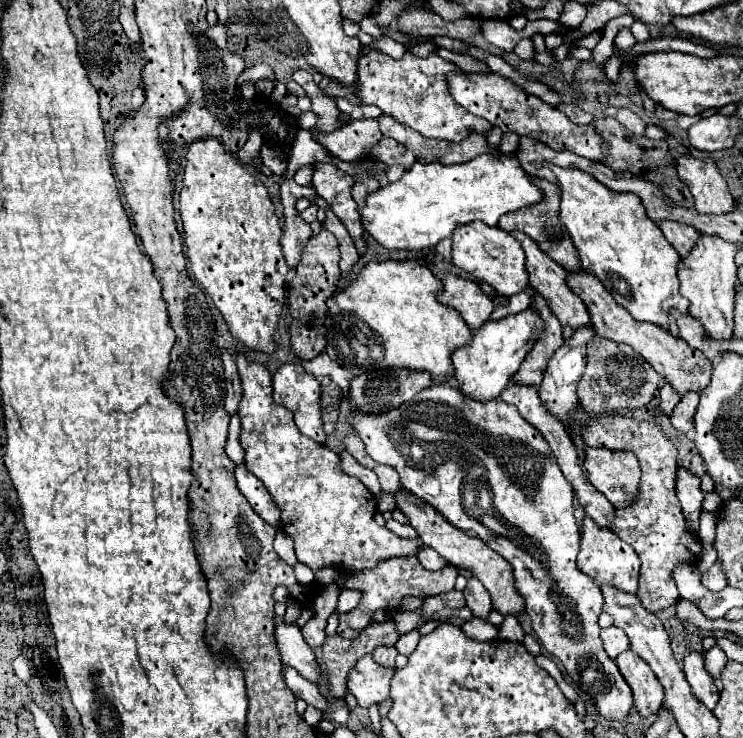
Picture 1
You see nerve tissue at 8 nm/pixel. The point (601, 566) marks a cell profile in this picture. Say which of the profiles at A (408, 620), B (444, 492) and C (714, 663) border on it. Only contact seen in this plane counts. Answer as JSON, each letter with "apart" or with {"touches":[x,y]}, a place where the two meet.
{"A":"apart","B":{"touches":[576,560]},"C":"apart"}

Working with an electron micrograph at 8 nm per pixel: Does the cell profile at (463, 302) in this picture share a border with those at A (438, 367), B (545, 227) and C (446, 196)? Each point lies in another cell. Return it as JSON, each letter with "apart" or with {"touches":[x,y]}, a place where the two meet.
{"A":{"touches":[452,307]},"B":"apart","C":"apart"}

